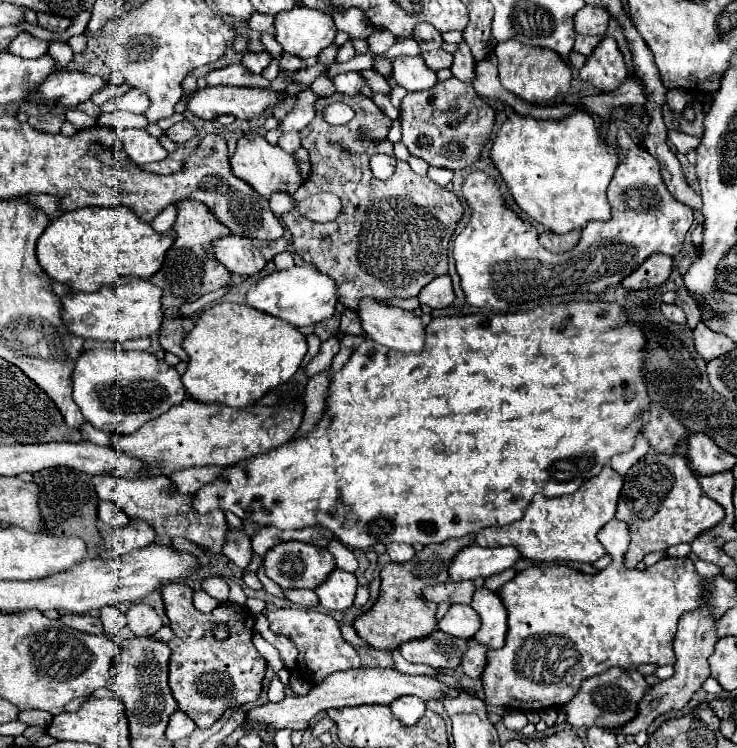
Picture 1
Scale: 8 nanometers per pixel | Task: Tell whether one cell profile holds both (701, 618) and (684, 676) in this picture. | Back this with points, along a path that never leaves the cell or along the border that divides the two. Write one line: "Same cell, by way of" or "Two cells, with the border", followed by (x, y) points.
Same cell, by way of (699, 632), (690, 652), (682, 671)

